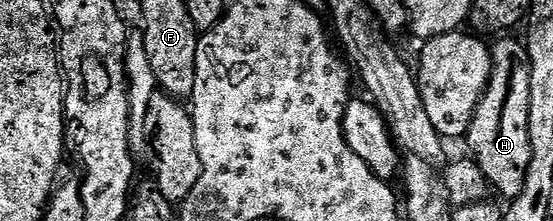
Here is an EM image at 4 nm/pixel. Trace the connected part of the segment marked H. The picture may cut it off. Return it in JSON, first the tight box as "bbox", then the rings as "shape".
{"bbox":[465,38,531,202],"shape":[[[499,38],[490,45],[491,81],[469,126],[465,143],[470,159],[485,174],[488,185],[510,202],[521,194],[531,161],[529,146],[529,74],[531,63],[526,47],[515,38]]]}

